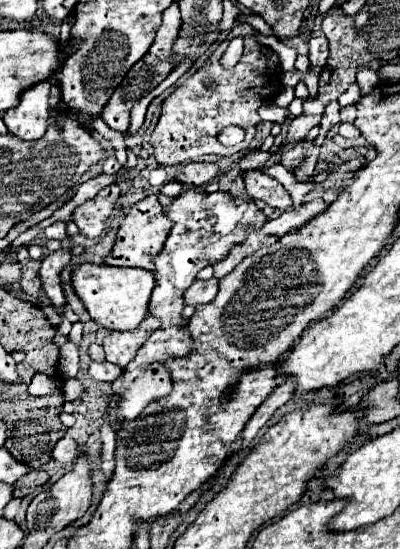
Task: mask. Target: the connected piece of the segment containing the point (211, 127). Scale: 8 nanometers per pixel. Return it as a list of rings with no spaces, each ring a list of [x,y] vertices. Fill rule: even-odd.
[[[252,37],[248,39],[248,47],[240,59],[240,63],[232,69],[220,67],[220,57],[228,47],[228,41],[222,41],[216,51],[208,57],[208,61],[190,75],[176,91],[164,101],[164,109],[160,121],[156,123],[150,143],[154,147],[154,157],[160,165],[180,165],[186,161],[198,161],[206,153],[214,155],[234,155],[250,145],[254,139],[256,125],[260,123],[258,107],[266,101],[272,101],[278,87],[264,87],[264,71],[270,63],[270,49],[256,43]],[[238,125],[246,131],[246,137],[236,147],[224,147],[218,141],[218,133],[228,127]]]

